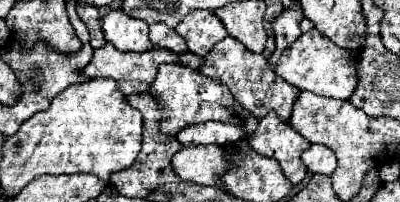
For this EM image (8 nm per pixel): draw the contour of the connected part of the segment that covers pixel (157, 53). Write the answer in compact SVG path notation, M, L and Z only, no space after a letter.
M106 44L100 50L94 50L94 56L92 56L90 64L82 70L82 74L86 78L100 78L100 76L112 78L112 80L116 80L118 90L128 96L128 94L148 92L150 84L154 82L158 64L164 64L164 62L178 62L178 64L186 64L190 68L198 68L198 64L202 62L202 56L194 56L192 52L184 52L182 56L174 56L174 52L166 52L162 48L152 48L148 52L118 52L112 44Z

